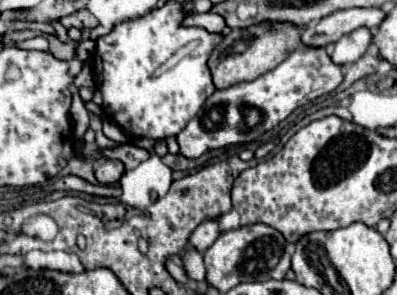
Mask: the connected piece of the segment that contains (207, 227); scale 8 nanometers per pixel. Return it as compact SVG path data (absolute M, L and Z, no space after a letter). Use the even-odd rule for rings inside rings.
M205 221L203 225L199 225L191 237L189 237L189 247L197 249L199 253L205 253L205 249L219 237L219 227L217 221Z

